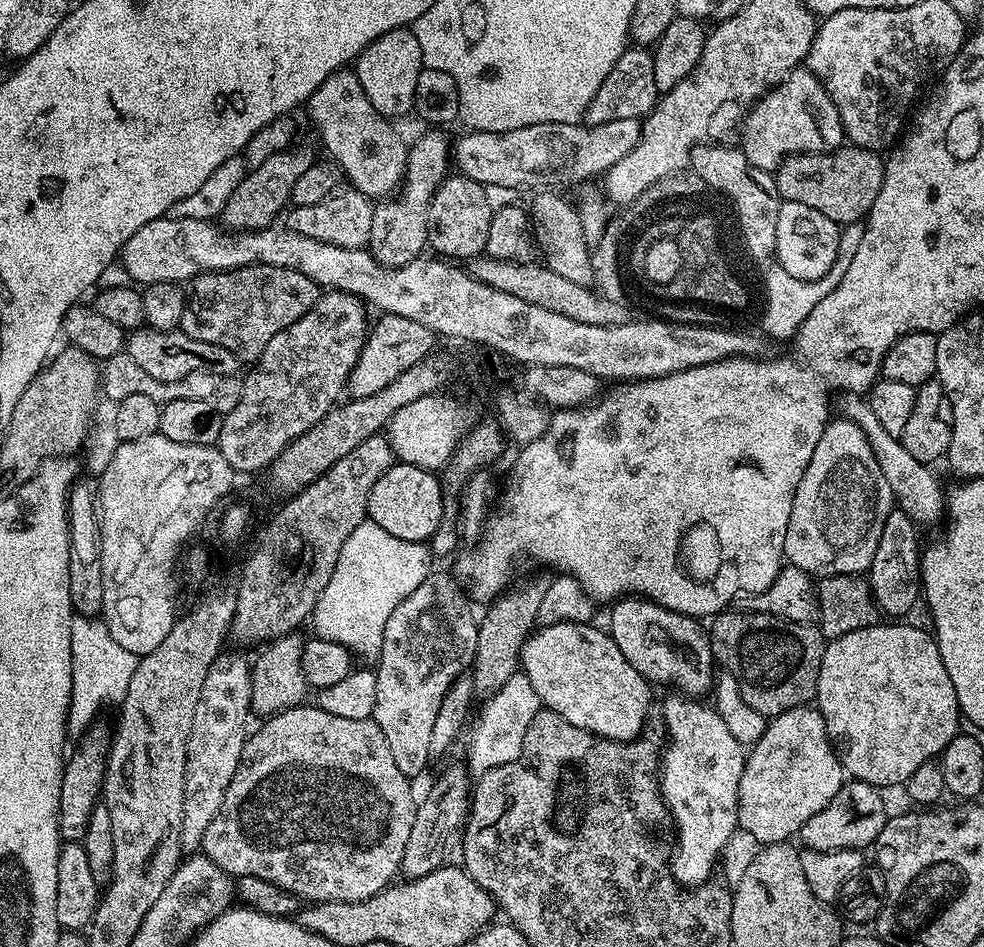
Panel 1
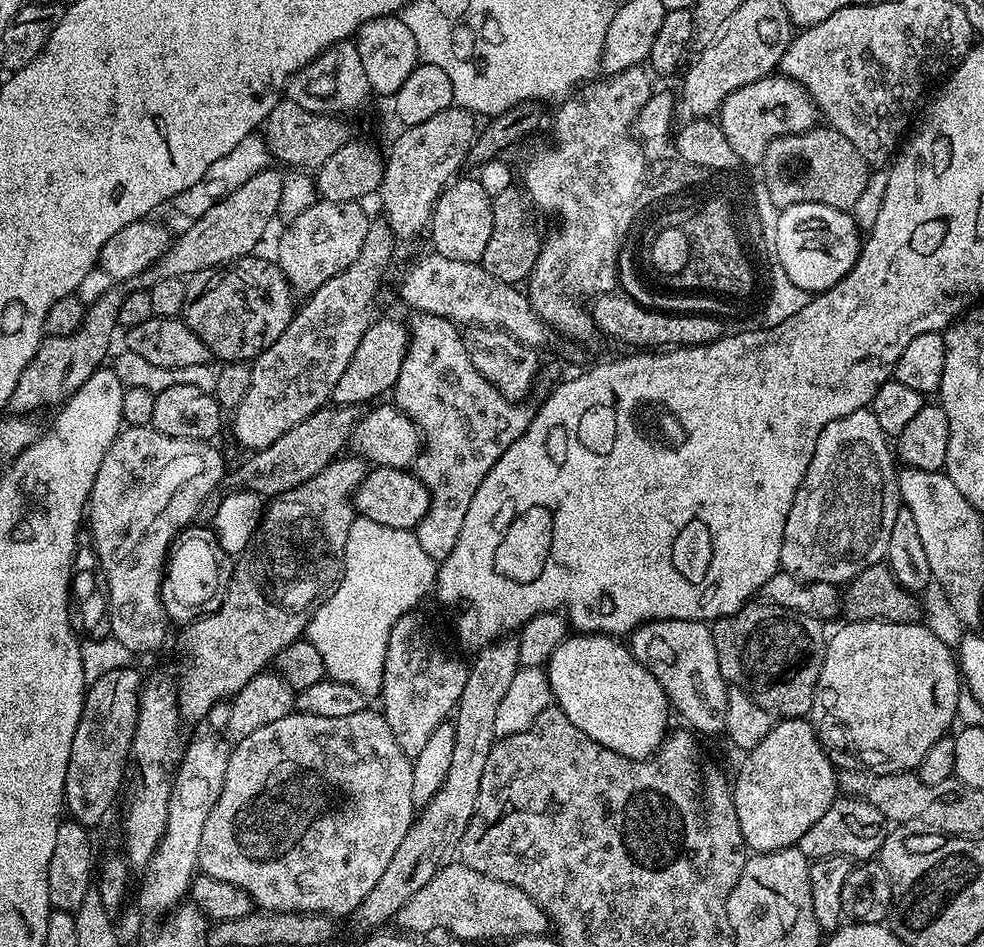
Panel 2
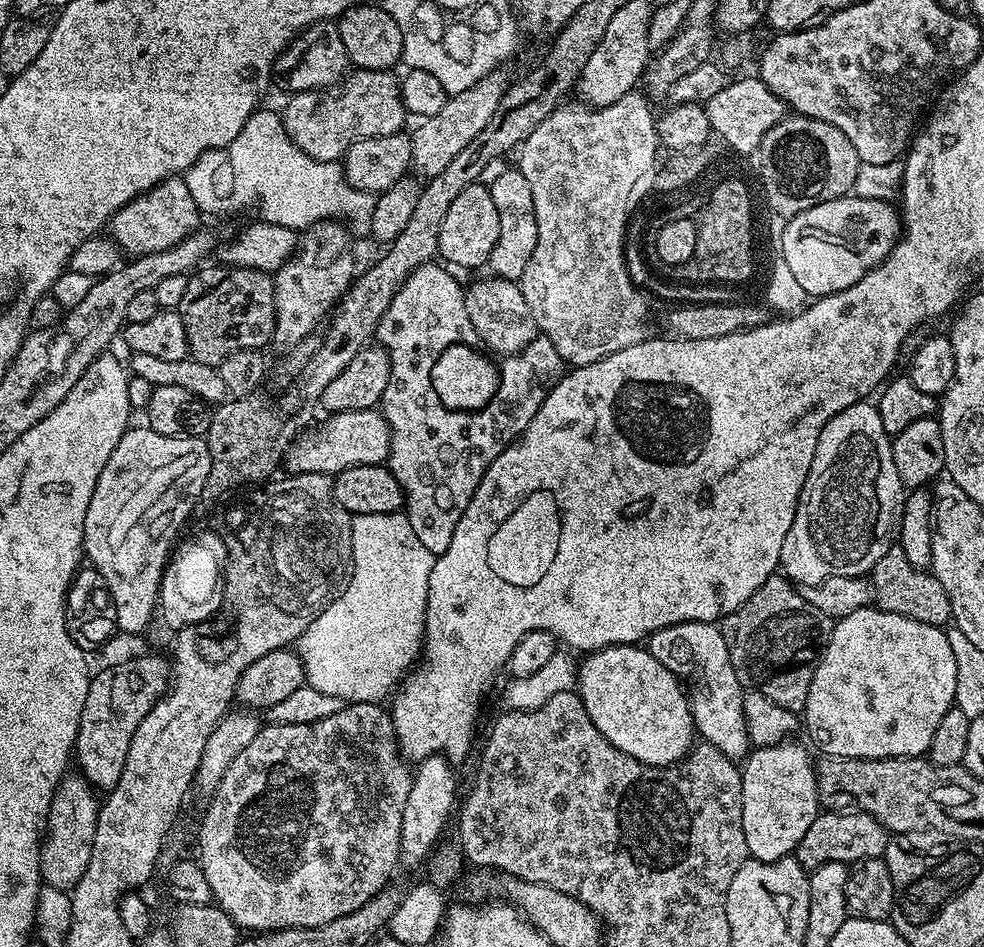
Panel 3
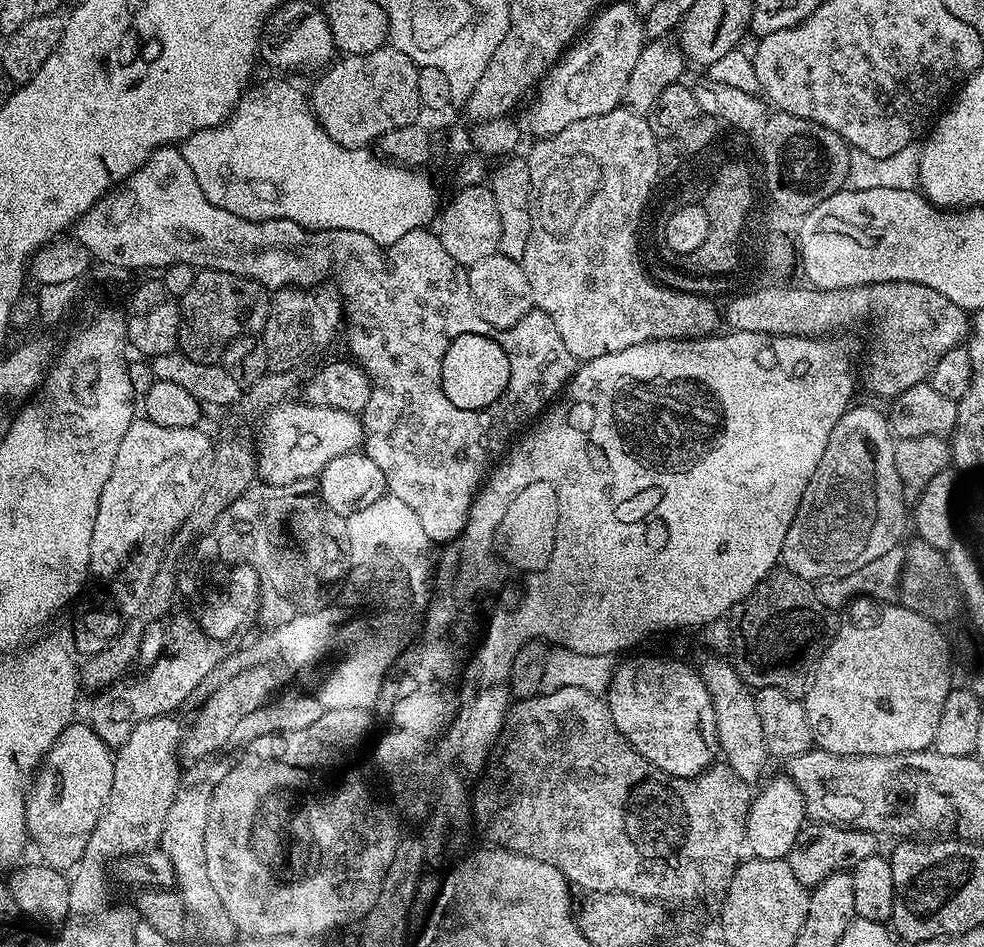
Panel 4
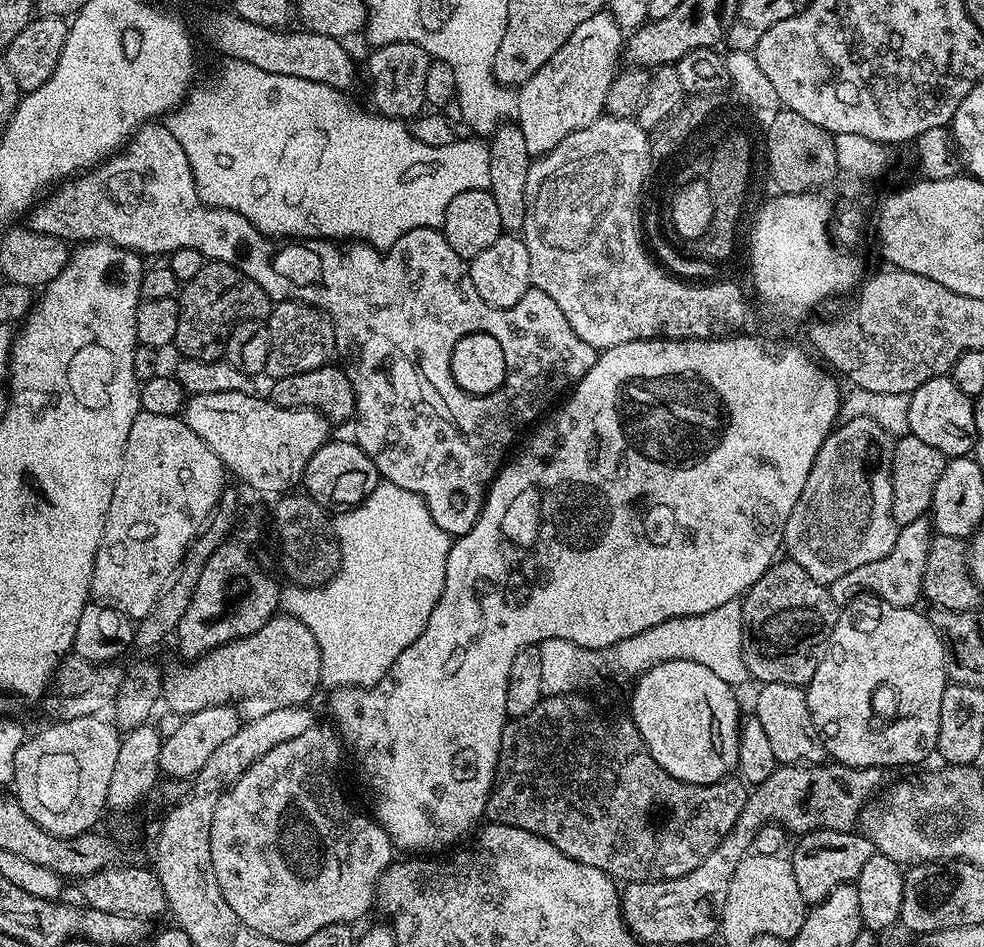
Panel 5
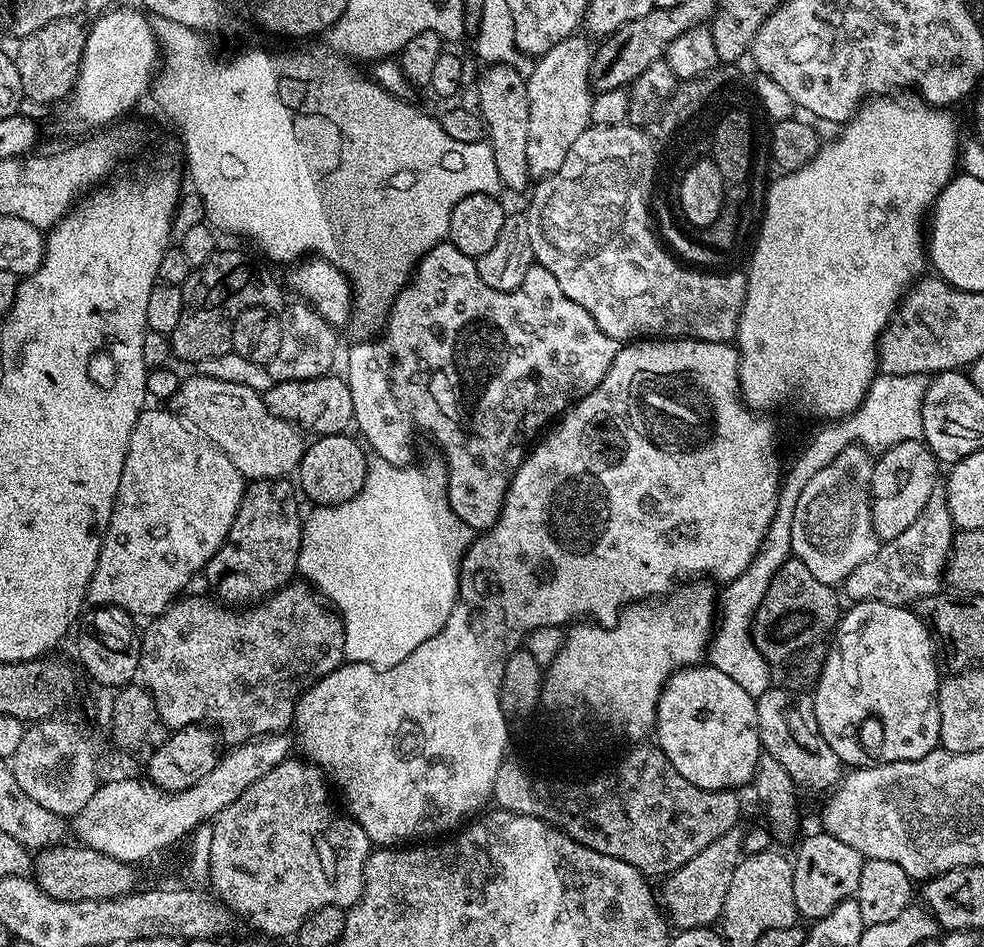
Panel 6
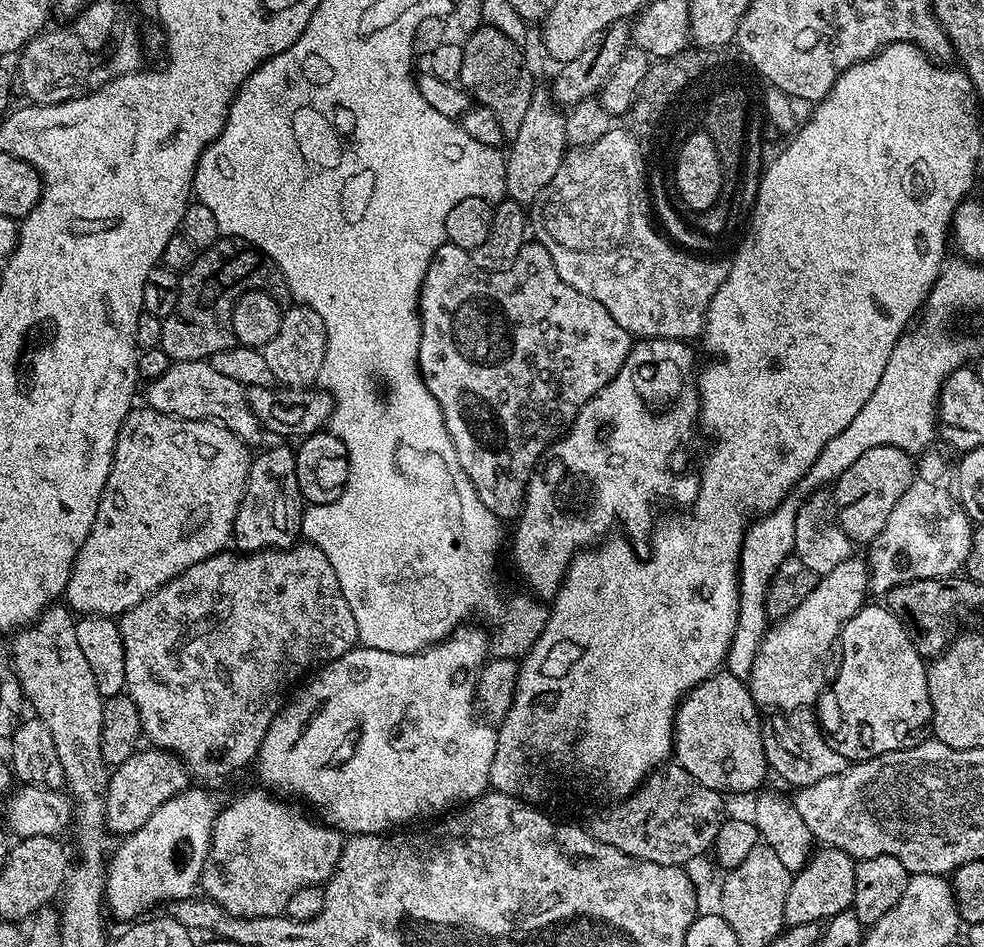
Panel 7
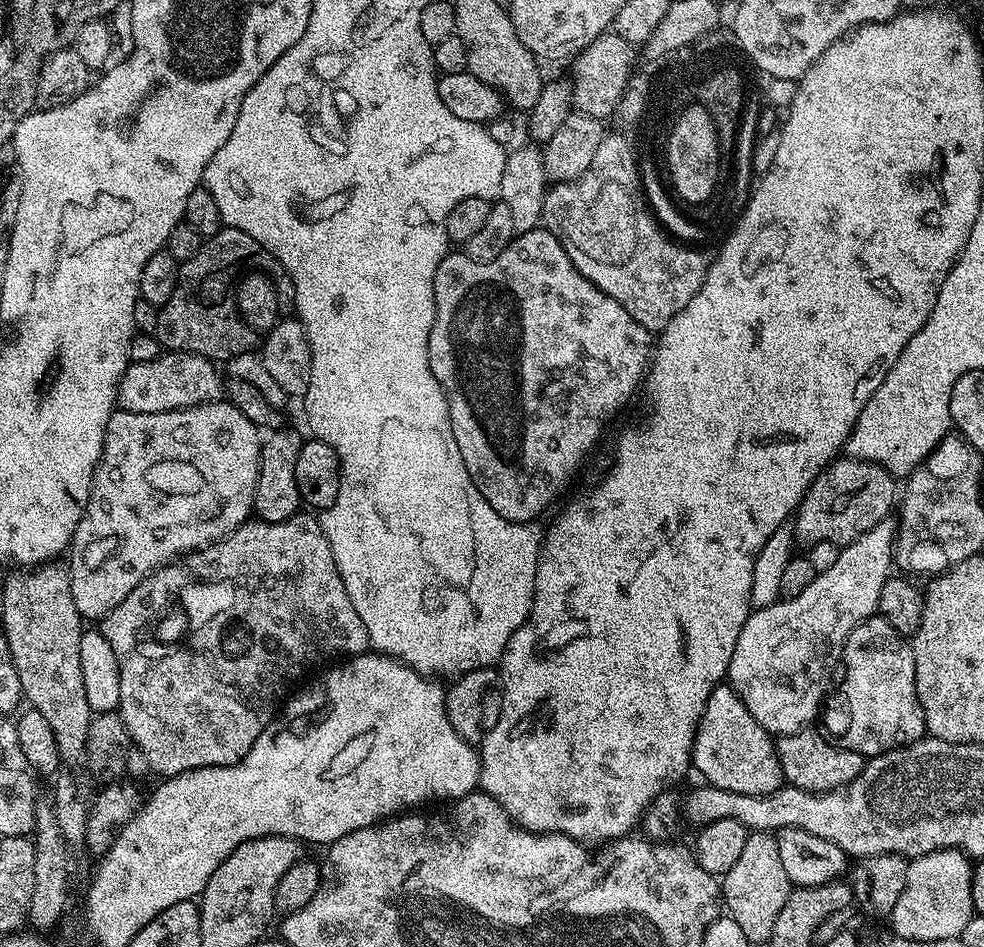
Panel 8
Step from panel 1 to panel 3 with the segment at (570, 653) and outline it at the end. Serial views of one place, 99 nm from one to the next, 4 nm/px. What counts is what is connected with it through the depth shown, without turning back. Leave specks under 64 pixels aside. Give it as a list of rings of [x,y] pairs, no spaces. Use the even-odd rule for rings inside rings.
[[[619,644],[587,653],[578,664],[578,695],[586,706],[586,714],[590,714],[590,722],[602,730],[615,748],[630,754],[630,758],[638,758],[638,762],[655,768],[667,768],[683,760],[694,747],[694,725],[688,693],[676,675],[648,653],[647,647]]]

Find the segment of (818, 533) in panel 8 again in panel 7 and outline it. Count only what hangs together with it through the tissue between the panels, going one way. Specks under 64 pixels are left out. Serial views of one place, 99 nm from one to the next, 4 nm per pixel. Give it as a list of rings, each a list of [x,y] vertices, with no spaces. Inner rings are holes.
[[[874,446],[874,450],[866,450],[866,454],[862,454],[862,458],[858,458],[858,462],[843,472],[834,484],[834,504],[844,533],[853,542],[871,542],[882,526],[886,526],[890,512],[910,486],[913,475],[914,460],[909,453],[894,446]]]

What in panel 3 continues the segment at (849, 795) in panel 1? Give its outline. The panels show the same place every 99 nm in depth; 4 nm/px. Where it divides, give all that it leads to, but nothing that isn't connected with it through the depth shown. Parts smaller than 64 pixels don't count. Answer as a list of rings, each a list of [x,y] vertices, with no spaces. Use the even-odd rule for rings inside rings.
[[[824,810],[814,818],[814,822],[810,822],[810,830],[806,830],[802,842],[798,842],[794,855],[805,870],[826,862],[842,862],[851,866],[857,860],[883,857],[889,843],[888,829],[883,828],[870,814],[855,810]]]

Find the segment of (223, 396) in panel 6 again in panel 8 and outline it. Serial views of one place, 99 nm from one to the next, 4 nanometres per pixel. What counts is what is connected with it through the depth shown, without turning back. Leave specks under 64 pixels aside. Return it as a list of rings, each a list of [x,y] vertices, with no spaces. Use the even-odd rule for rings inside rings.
[[[165,351],[154,362],[129,363],[116,391],[117,405],[134,414],[162,414],[219,400],[225,395],[226,384],[220,381],[216,368],[213,361],[193,352]]]

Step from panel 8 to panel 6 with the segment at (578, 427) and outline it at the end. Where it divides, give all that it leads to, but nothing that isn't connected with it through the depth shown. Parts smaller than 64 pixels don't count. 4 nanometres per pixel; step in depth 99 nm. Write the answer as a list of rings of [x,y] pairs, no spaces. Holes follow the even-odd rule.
[[[447,242],[434,246],[416,265],[412,277],[408,279],[403,290],[392,301],[392,308],[382,325],[383,332],[384,336],[364,338],[361,344],[354,345],[348,352],[346,379],[350,386],[350,398],[354,401],[352,419],[355,427],[357,429],[360,427],[360,432],[364,435],[365,440],[363,443],[369,449],[372,447],[379,459],[401,466],[409,463],[408,452],[404,449],[404,435],[407,434],[408,427],[412,423],[416,423],[418,427],[425,428],[440,443],[440,448],[444,451],[442,459],[448,469],[450,506],[454,510],[454,514],[458,514],[458,518],[462,518],[462,522],[466,522],[466,526],[470,526],[474,530],[487,530],[498,518],[500,507],[504,504],[506,490],[510,486],[518,466],[524,461],[530,445],[541,435],[540,428],[547,429],[577,400],[590,394],[590,390],[594,390],[598,386],[598,382],[602,382],[602,378],[606,378],[606,370],[610,370],[614,358],[622,347],[621,341],[610,338],[610,334],[602,334],[602,330],[598,330],[598,322],[594,322],[594,318],[590,318],[590,314],[586,314],[586,310],[582,310],[582,306],[578,306],[578,302],[570,302],[570,298],[566,298],[566,294],[562,294],[562,286],[558,286],[554,274],[550,274],[550,270],[546,270],[542,265],[533,263],[526,278],[522,278],[522,286],[518,286],[513,292],[499,292],[486,286],[486,282],[480,280],[473,257],[462,254],[462,250],[458,250]]]

